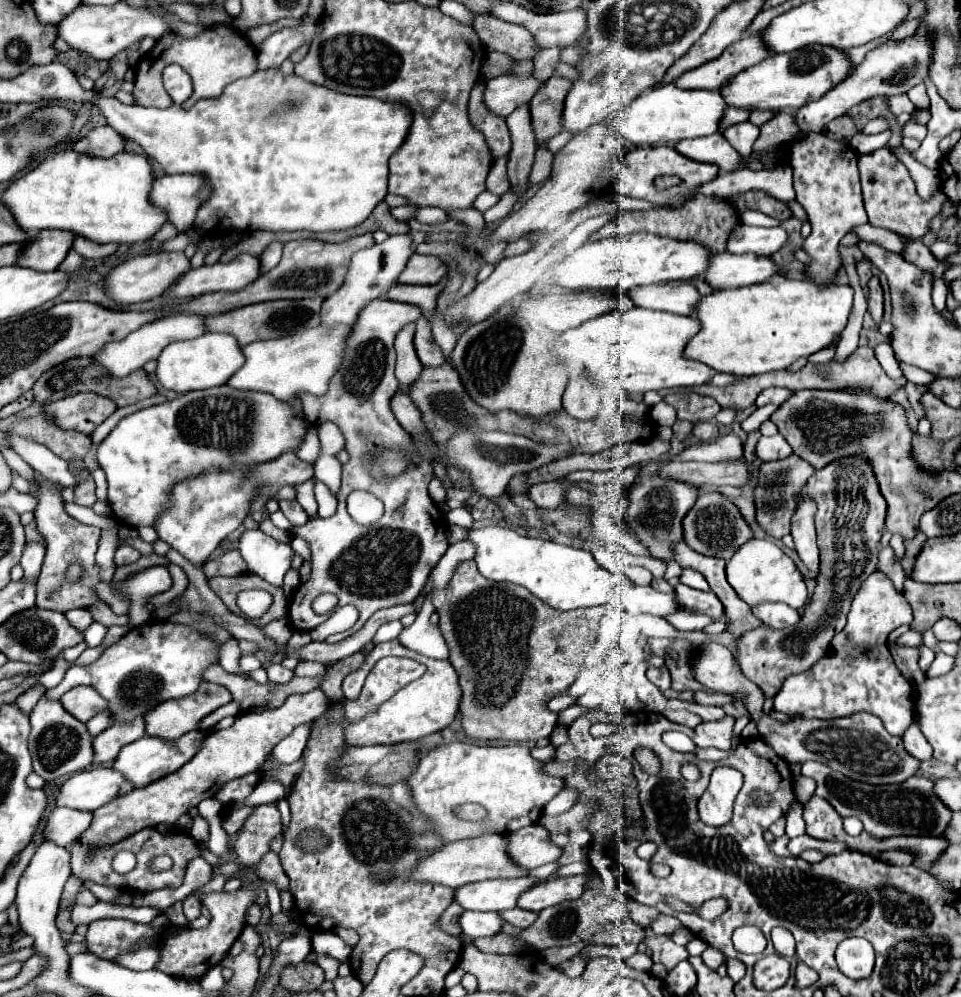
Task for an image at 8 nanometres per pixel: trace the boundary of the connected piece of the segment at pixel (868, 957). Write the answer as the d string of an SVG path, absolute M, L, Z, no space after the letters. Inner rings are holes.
M846 939L836 949L838 969L852 979L866 979L874 969L874 949L866 939Z

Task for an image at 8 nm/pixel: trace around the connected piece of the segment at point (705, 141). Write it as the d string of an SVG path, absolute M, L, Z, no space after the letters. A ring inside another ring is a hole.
M710 135L710 137L694 137L694 139L686 139L680 141L676 145L678 153L694 159L694 161L702 161L702 163L710 163L710 165L718 165L722 173L730 173L736 169L736 165L740 165L742 157L740 153L736 153L730 143L724 139L724 135Z

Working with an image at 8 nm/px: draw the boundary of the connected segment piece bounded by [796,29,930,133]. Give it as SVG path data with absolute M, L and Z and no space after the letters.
M920 29L916 35L906 37L904 41L888 41L886 45L880 45L878 49L870 51L860 63L854 73L850 73L842 83L834 85L828 93L824 93L820 99L810 101L808 105L802 105L796 113L796 125L800 131L822 131L832 119L848 113L850 107L858 105L860 101L866 101L870 97L884 97L884 95L898 95L910 91L914 85L922 83L928 75L930 65L930 33Z

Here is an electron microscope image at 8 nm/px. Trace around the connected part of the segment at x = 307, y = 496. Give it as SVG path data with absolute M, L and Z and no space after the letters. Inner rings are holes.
M308 479L308 481L300 483L300 485L294 485L294 489L296 489L296 501L304 507L304 511L310 517L314 517L316 509L318 509L316 499L314 499L314 479Z

